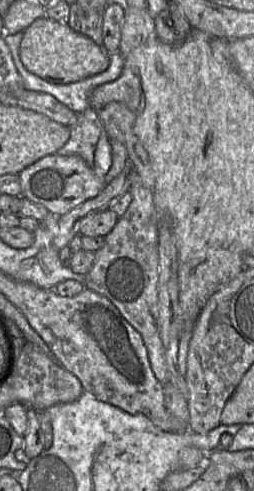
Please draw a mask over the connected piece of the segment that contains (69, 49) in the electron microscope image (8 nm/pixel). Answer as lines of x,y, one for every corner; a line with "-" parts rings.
46,16
37,18
23,31
19,52
28,71
55,84
79,81
103,72
110,65
110,53
104,46
74,31
67,23

